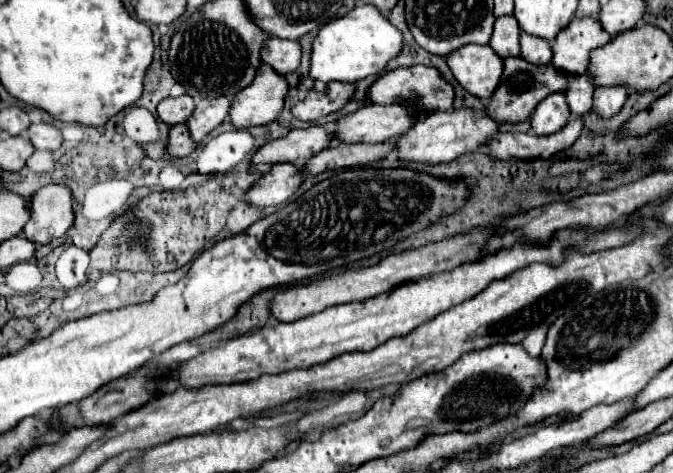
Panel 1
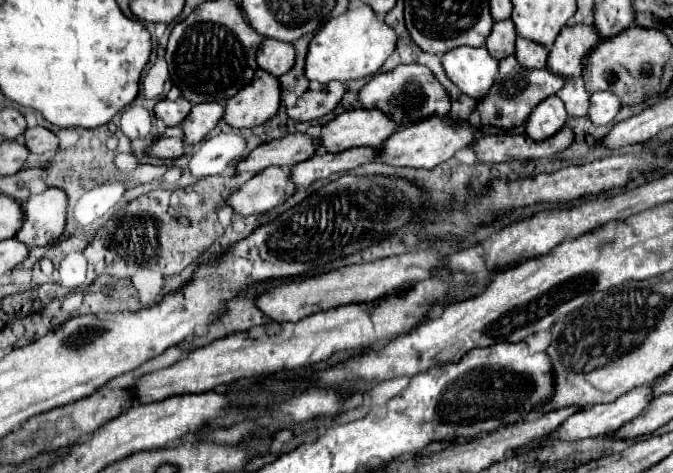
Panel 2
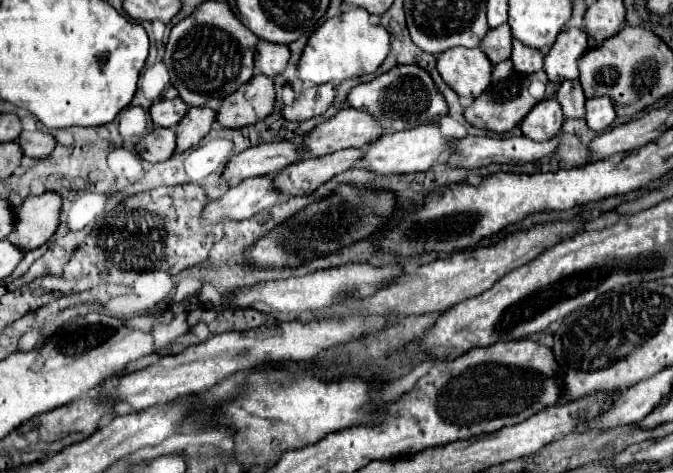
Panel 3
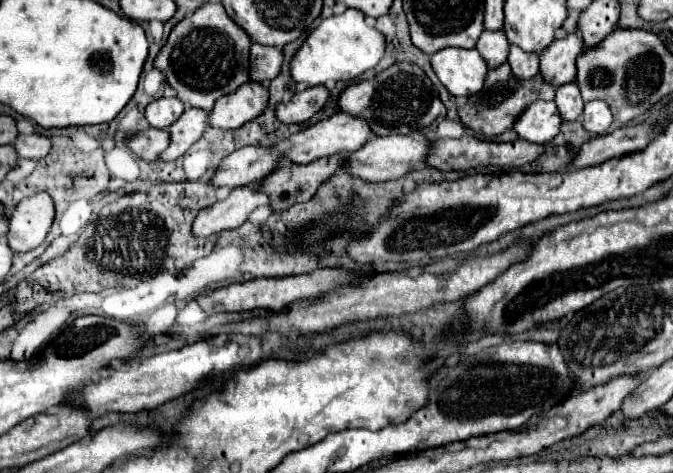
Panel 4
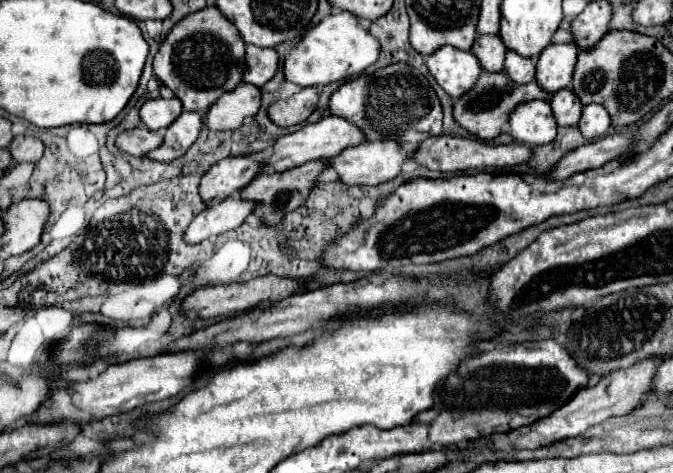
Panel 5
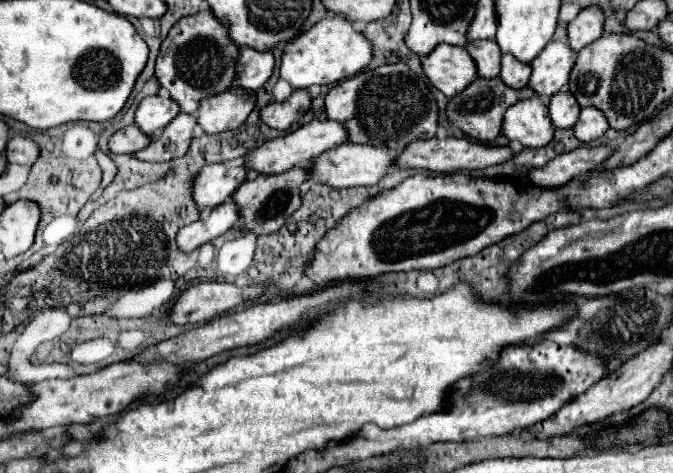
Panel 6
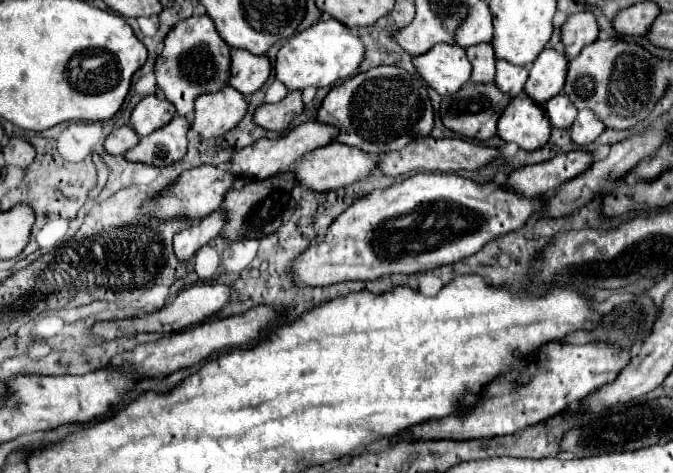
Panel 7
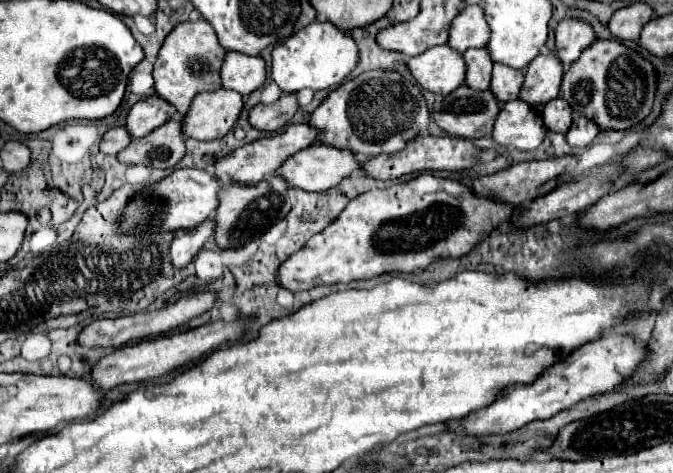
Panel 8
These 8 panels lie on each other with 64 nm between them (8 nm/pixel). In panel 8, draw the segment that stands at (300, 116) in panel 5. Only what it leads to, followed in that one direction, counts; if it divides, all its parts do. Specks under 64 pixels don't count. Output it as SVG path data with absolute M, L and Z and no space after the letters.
M284 94L278 102L274 104L258 104L250 110L250 124L256 130L262 132L276 132L280 128L284 128L290 118L298 112L298 100L296 94Z

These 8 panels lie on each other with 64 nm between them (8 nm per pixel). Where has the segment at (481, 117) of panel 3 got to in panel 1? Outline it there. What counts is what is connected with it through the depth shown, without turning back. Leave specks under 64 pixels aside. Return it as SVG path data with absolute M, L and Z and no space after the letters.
M506 58L500 86L492 94L486 106L486 114L498 122L524 122L526 118L530 118L538 102L542 102L546 96L554 92L564 92L564 88L568 88L568 78L564 72L556 70L552 64L534 66L522 58Z

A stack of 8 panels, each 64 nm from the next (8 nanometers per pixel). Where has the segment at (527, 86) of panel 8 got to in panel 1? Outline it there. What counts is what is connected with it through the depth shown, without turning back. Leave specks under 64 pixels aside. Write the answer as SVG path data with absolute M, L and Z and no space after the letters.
M574 18L568 28L552 40L552 64L568 74L584 74L588 70L590 52L610 40L612 36L604 32L598 18Z

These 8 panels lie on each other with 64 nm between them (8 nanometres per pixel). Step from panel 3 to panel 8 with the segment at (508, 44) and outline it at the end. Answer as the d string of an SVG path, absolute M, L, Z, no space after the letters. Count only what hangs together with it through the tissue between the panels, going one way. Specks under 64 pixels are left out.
M472 48L464 52L466 60L466 86L474 90L490 88L492 78L492 58L488 56L488 48Z

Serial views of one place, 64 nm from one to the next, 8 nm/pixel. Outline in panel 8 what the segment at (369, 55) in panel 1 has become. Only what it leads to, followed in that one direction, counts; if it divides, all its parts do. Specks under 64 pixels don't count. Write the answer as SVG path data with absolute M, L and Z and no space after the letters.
M312 22L274 48L272 80L284 92L300 92L302 88L334 88L350 76L350 72L358 64L358 58L358 44L348 32L336 28L332 22Z

